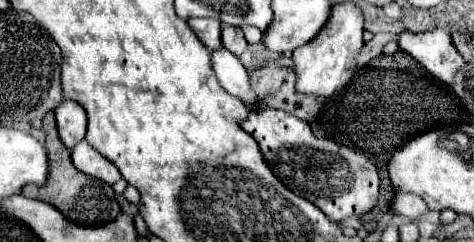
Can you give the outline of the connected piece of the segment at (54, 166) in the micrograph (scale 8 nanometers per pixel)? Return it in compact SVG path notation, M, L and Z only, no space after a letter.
M48 112L44 116L44 132L46 132L46 154L48 154L48 178L46 184L42 186L34 186L34 184L26 184L22 188L22 194L26 198L38 198L44 200L52 206L56 206L66 218L70 218L70 204L72 204L72 222L76 224L84 224L88 226L88 218L90 218L90 226L102 226L104 218L106 222L114 220L120 214L120 204L114 198L114 190L106 184L106 194L104 194L104 182L90 178L82 172L78 172L70 160L70 150L60 142L58 132L56 132L56 118L54 112Z

